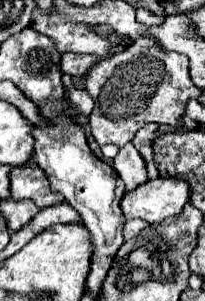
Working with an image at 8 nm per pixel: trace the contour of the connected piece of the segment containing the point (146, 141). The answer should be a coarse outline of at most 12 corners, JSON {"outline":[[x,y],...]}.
{"outline":[[156,124],[136,132],[132,144],[142,152],[148,180],[156,178],[152,140]]}

